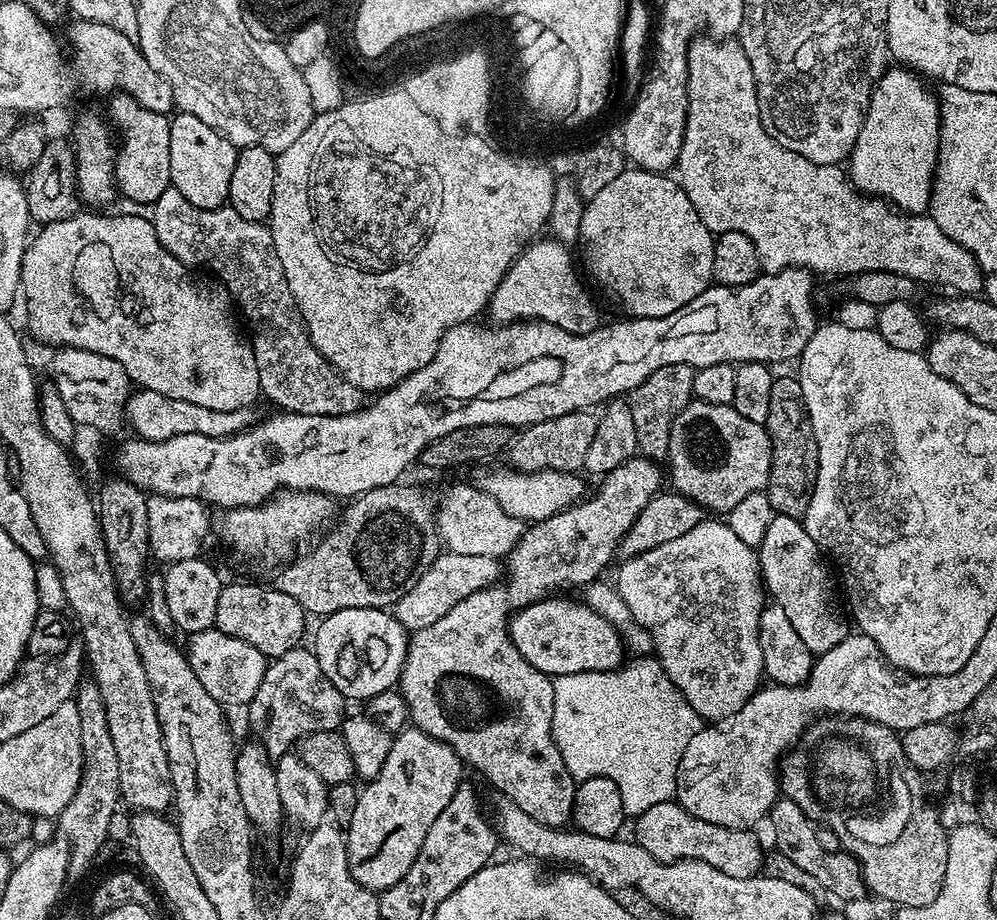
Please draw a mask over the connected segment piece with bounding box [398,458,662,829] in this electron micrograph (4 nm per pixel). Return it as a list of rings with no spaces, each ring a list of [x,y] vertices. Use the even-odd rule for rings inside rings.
[[[647,458],[628,460],[622,466],[614,469],[613,472],[607,473],[599,481],[599,484],[601,483],[600,489],[593,496],[591,493],[587,498],[581,500],[579,504],[574,504],[571,508],[567,508],[565,512],[559,512],[545,520],[537,520],[531,526],[525,527],[519,542],[512,547],[511,552],[506,557],[506,563],[508,563],[508,568],[506,564],[506,576],[508,572],[508,581],[505,584],[497,582],[490,588],[483,588],[474,594],[470,594],[470,598],[462,598],[462,602],[458,602],[458,606],[454,606],[454,610],[450,610],[450,614],[442,614],[442,618],[438,618],[438,622],[434,622],[434,626],[426,626],[422,630],[411,633],[408,652],[404,656],[404,665],[400,667],[398,695],[403,706],[405,704],[408,707],[408,716],[412,719],[409,721],[415,727],[421,728],[428,736],[442,741],[443,744],[448,744],[465,765],[471,766],[473,764],[498,791],[505,792],[508,798],[514,801],[517,808],[522,809],[530,818],[534,818],[551,828],[563,829],[569,823],[574,793],[574,783],[565,775],[563,767],[556,764],[553,765],[552,771],[548,770],[551,764],[550,759],[553,759],[547,735],[548,717],[550,717],[551,711],[554,710],[553,677],[546,675],[545,672],[539,672],[534,666],[530,666],[530,662],[526,662],[526,658],[522,658],[522,654],[516,649],[511,636],[508,635],[508,625],[514,615],[514,610],[525,608],[527,604],[535,604],[536,601],[545,599],[549,594],[555,593],[552,592],[555,588],[572,588],[575,584],[587,586],[601,579],[600,571],[607,566],[612,555],[614,557],[617,555],[620,540],[632,529],[632,523],[638,518],[638,514],[644,507],[652,501],[652,497],[661,491],[660,472],[662,476],[661,465],[655,460]]]

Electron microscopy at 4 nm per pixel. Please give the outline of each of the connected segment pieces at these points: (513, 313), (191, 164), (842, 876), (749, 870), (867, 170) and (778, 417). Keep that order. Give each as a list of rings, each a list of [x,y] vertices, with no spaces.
[[[555,238],[537,239],[516,257],[508,273],[494,290],[488,301],[487,315],[492,315],[497,325],[521,320],[541,320],[567,332],[593,332],[602,317],[596,313],[567,247]]]
[[[177,111],[170,120],[171,187],[180,191],[182,198],[195,208],[225,207],[237,151],[235,144],[231,144],[218,130],[206,126],[202,118]]]
[[[779,797],[772,805],[768,815],[776,840],[777,851],[785,855],[786,860],[791,861],[797,867],[799,873],[808,874],[814,878],[828,893],[840,900],[854,902],[867,897],[867,884],[860,872],[860,864],[855,858],[844,852],[826,852],[820,844],[817,828],[809,817],[797,806],[795,799],[791,797]]]
[[[667,802],[650,807],[652,816],[652,844],[648,852],[656,860],[705,860],[710,866],[730,874],[734,878],[755,876],[762,868],[762,852],[756,849],[756,840],[748,830],[720,828],[716,824],[706,824],[693,820],[692,815],[679,803]]]
[[[892,66],[876,83],[864,126],[846,161],[846,175],[861,192],[891,202],[899,211],[924,214],[932,199],[932,182],[936,175],[936,155],[940,152],[940,102],[917,73],[907,66]]]
[[[777,375],[773,379],[766,427],[772,439],[772,465],[766,489],[772,511],[778,516],[803,517],[812,497],[812,487],[816,485],[818,442],[808,420],[808,411],[802,399],[802,386],[795,375]]]

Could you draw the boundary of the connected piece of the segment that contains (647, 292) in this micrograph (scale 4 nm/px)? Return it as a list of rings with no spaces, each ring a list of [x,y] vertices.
[[[633,167],[618,174],[583,205],[579,243],[584,244],[588,268],[632,318],[685,311],[710,287],[708,227],[698,218],[698,210],[683,188],[670,177]]]

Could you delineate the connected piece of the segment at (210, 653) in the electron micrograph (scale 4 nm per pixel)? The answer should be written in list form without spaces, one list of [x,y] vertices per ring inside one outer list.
[[[215,626],[191,633],[187,640],[188,664],[194,670],[198,682],[202,682],[206,694],[210,694],[210,698],[214,698],[221,706],[229,706],[228,704],[248,706],[257,699],[258,686],[265,680],[264,675],[270,663],[269,657],[263,656],[245,640],[221,632]]]

